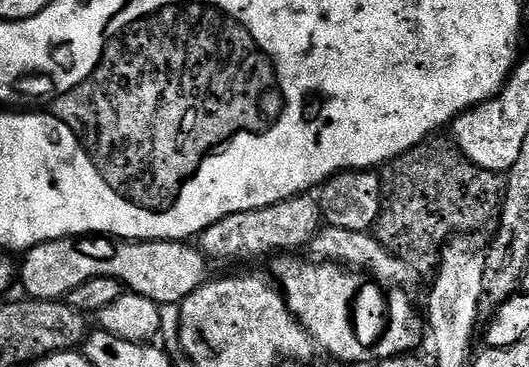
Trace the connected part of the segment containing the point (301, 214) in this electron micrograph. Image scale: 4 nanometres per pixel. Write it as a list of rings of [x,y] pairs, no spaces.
[[[310,193],[286,198],[272,206],[257,208],[249,212],[237,212],[217,220],[198,235],[197,242],[208,259],[219,262],[235,262],[238,258],[263,258],[274,250],[295,252],[310,247],[312,240],[321,229],[323,214],[319,210],[318,197]]]

